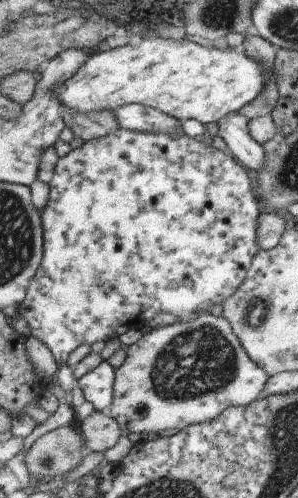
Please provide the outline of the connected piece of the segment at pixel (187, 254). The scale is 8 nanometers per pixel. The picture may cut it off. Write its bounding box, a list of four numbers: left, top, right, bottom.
[21,128,263,366]

